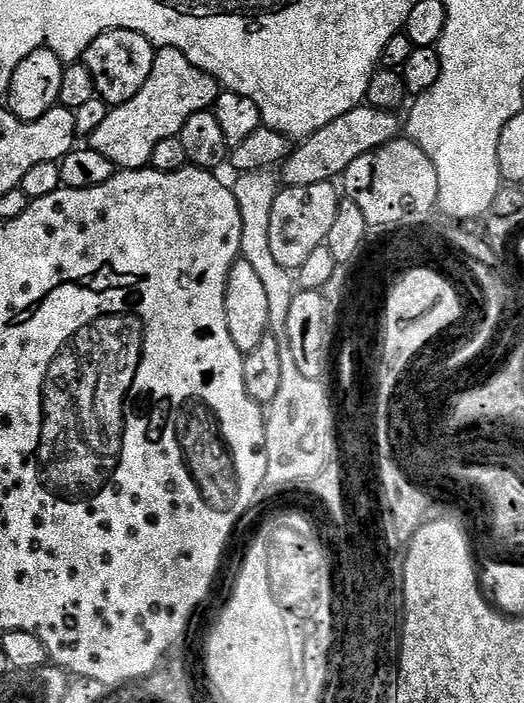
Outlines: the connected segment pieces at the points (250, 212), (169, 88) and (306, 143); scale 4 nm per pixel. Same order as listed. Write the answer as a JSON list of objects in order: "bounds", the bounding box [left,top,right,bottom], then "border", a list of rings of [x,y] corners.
[{"bounds":[231,171,294,334],"border":[[[271,171],[266,172],[245,172],[235,177],[236,184],[231,185],[232,193],[236,195],[236,201],[242,214],[242,246],[240,255],[258,273],[258,278],[262,278],[262,286],[266,286],[266,298],[270,298],[270,328],[273,333],[284,334],[287,330],[287,315],[290,313],[290,304],[294,295],[294,276],[289,269],[278,266],[274,262],[274,254],[270,250],[270,218],[274,210],[274,198],[278,191],[278,180]]]},{"bounds":[90,47,217,169],"border":[[[161,47],[154,58],[154,70],[150,70],[150,78],[146,78],[146,86],[142,86],[130,102],[115,105],[108,111],[102,126],[94,130],[90,147],[110,158],[117,169],[149,167],[158,142],[179,136],[182,126],[186,126],[186,118],[190,118],[190,114],[209,111],[215,105],[217,95],[216,79],[209,72],[194,66],[182,50]]]},{"bounds":[282,106,402,188],"border":[[[357,106],[354,110],[342,114],[342,118],[334,118],[330,126],[322,126],[322,130],[293,147],[282,165],[283,183],[290,188],[314,186],[314,182],[332,182],[343,177],[350,162],[362,158],[362,154],[370,154],[374,149],[386,146],[401,135],[402,120],[401,117],[399,120],[398,116],[395,111]]]}]

